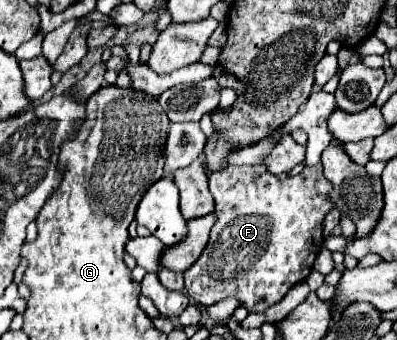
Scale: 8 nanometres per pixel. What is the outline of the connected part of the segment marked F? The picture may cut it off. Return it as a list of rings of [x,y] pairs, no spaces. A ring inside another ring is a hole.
[[[228,166],[210,174],[210,192],[216,200],[218,222],[210,232],[210,242],[192,268],[184,272],[186,294],[200,306],[212,306],[228,296],[242,300],[248,312],[264,312],[280,302],[286,292],[304,282],[312,272],[318,248],[324,244],[322,226],[326,214],[334,208],[330,202],[330,180],[324,178],[322,166],[306,166],[298,176],[280,180],[264,166]]]

